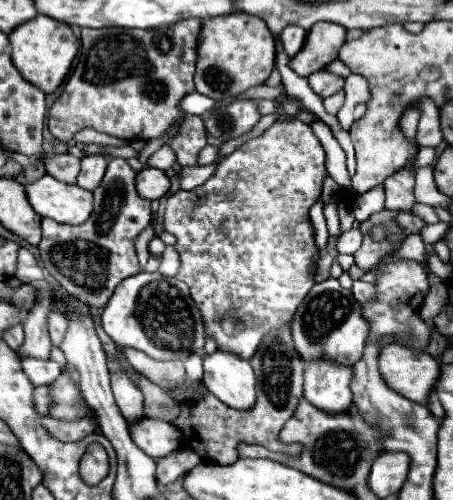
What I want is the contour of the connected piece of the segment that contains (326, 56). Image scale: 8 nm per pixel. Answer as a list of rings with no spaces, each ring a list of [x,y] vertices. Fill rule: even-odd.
[[[314,24],[302,50],[294,58],[290,58],[290,68],[300,76],[310,76],[312,72],[328,66],[338,58],[338,50],[344,44],[344,38],[346,28],[342,28],[340,24]]]

